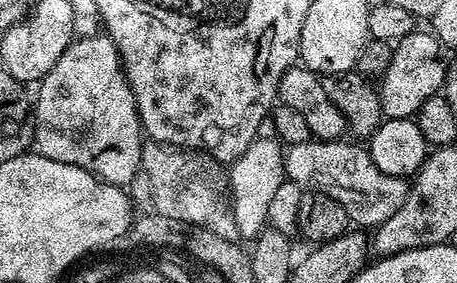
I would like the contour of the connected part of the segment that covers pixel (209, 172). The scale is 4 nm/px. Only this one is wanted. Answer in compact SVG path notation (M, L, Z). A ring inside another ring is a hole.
M149 140L142 148L140 169L153 198L154 213L193 228L203 228L223 242L240 239L236 218L231 214L231 176L224 163L203 151L176 150Z

